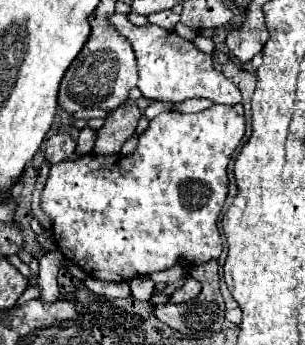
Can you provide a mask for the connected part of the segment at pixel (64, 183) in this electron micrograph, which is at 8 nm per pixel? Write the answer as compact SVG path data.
M213 104L209 110L205 112L197 112L197 114L181 114L181 112L163 112L157 118L153 118L149 122L147 132L139 138L139 146L131 156L97 156L97 154L85 154L79 156L77 160L63 160L55 166L51 166L45 190L43 190L43 210L51 216L53 220L53 240L55 244L59 244L63 256L67 260L71 260L73 264L77 264L79 268L83 268L89 276L97 278L97 280L105 280L105 282L127 282L131 278L137 276L147 276L159 270L167 270L173 268L181 258L189 264L189 266L197 266L209 260L217 260L221 256L221 238L219 238L219 228L217 228L217 220L223 208L223 202L227 198L227 190L229 190L229 178L227 178L227 166L231 160L231 154L235 152L235 148L239 146L239 142L245 136L245 118L239 116L233 106L225 106L225 104Z

